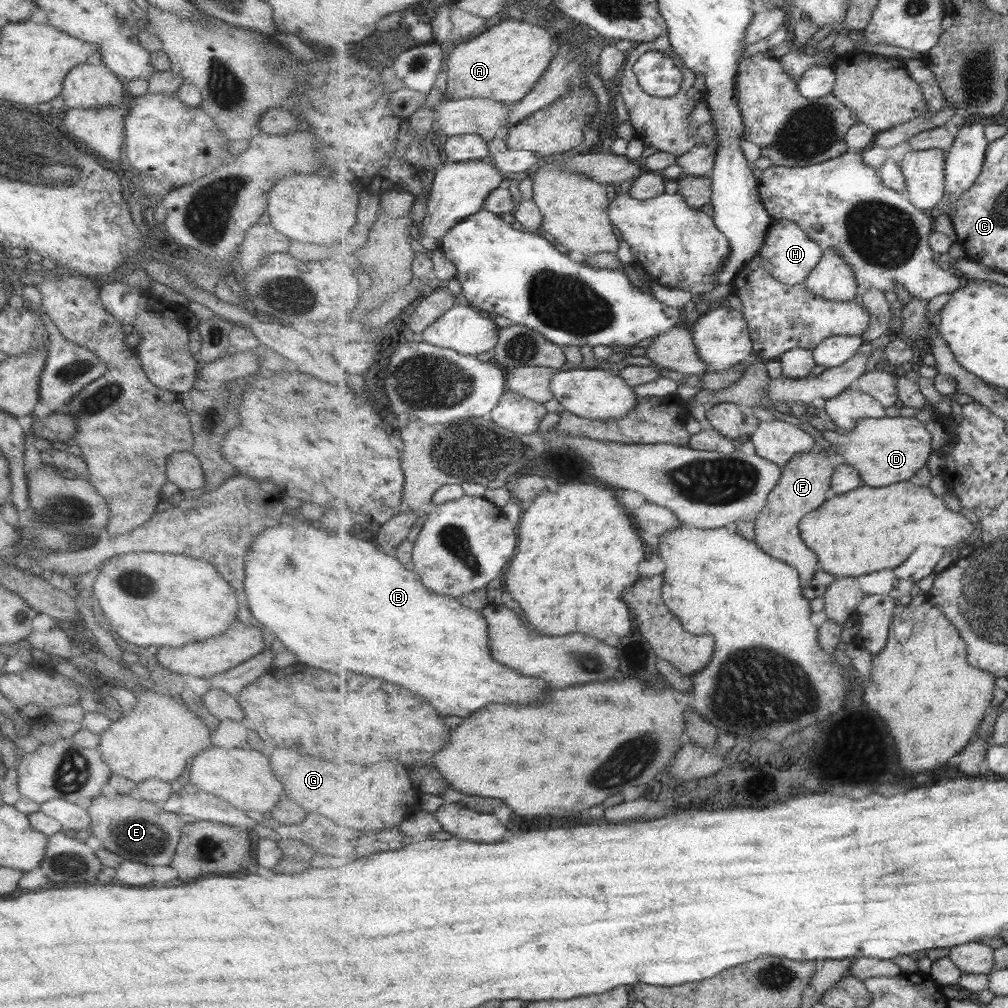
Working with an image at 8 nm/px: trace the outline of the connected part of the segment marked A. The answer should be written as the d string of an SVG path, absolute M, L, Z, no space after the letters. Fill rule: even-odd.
M507 20L463 44L448 52L444 100L488 98L508 105L521 102L540 82L555 57L553 36L534 22Z

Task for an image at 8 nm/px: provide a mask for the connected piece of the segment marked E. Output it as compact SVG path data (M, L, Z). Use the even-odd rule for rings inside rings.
M117 787L117 793L112 798L99 794L84 809L90 818L88 830L109 852L121 856L122 860L152 867L170 864L182 833L183 823L178 814L167 812L161 804L145 801L122 787Z

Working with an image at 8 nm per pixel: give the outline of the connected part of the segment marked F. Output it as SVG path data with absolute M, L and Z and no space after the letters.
M822 448L800 452L782 467L780 483L773 489L764 512L756 523L756 540L769 556L777 557L787 564L793 565L800 572L802 586L808 585L820 568L817 553L813 552L803 540L800 531L800 520L805 515L821 508L831 497L832 480L836 465L831 462L829 454Z

